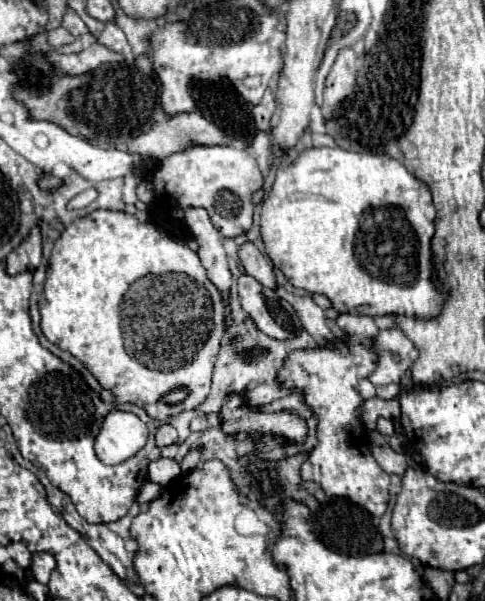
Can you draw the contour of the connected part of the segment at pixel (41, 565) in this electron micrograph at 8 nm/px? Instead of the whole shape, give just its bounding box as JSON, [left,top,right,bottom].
[31,552,55,584]

